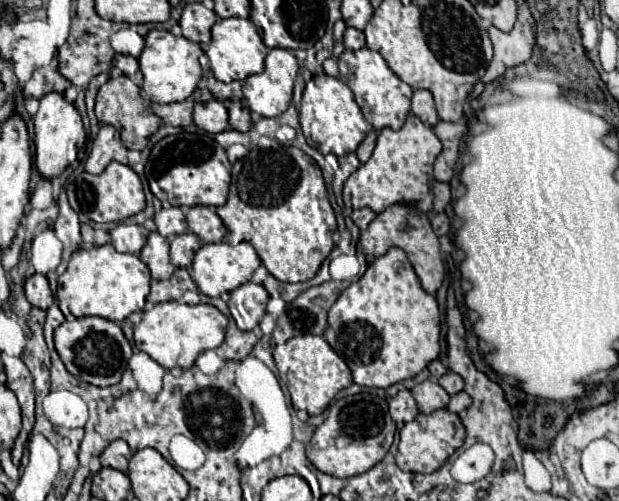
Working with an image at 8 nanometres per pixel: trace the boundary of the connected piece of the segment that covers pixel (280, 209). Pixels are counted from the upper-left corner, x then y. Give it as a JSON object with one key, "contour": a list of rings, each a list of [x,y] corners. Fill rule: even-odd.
{"contour":[[[279,146],[277,150],[251,150],[245,158],[235,162],[227,200],[217,208],[217,214],[229,230],[227,242],[249,242],[263,266],[281,282],[303,282],[313,278],[335,246],[333,234],[337,230],[337,222],[329,204],[321,168],[315,164],[315,160],[311,160],[311,156],[295,146]]]}

